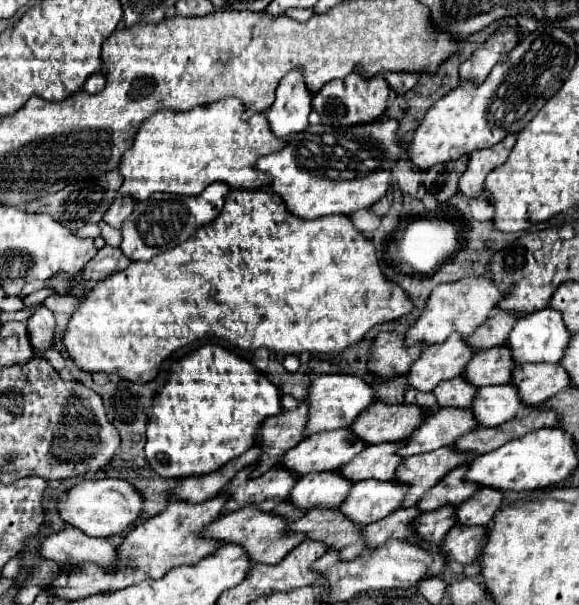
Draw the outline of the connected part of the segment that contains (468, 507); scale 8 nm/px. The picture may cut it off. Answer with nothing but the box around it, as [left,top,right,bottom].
[456,488,502,526]

